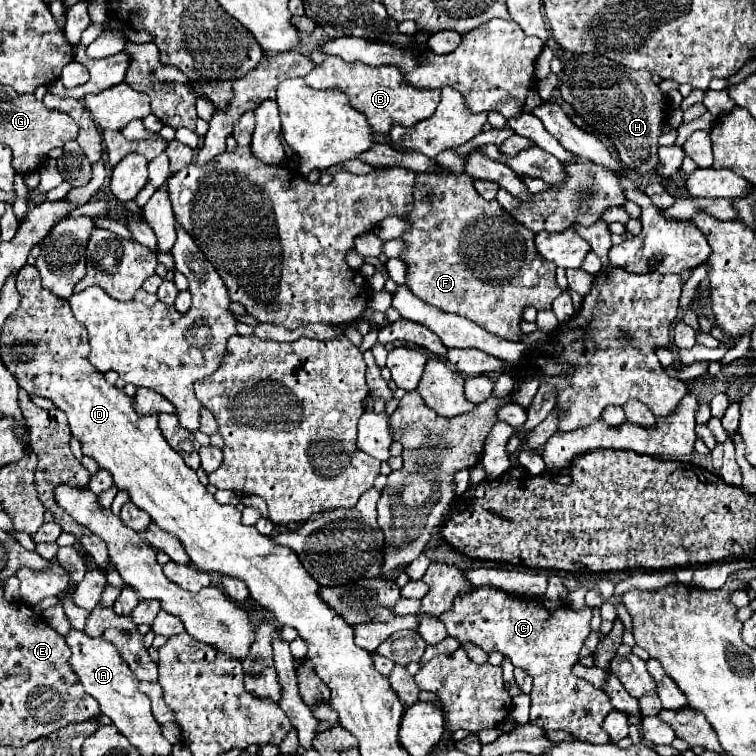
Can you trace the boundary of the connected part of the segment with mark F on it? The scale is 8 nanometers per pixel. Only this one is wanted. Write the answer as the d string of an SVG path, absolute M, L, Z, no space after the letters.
M417 173L415 177L415 213L403 217L411 223L411 231L403 235L407 249L401 259L407 263L407 287L421 297L421 301L435 305L443 311L457 313L479 323L489 333L507 339L521 341L521 315L527 305L535 305L537 311L551 309L553 299L561 293L555 283L555 265L539 257L533 233L517 223L497 201L485 201L475 191L475 179L467 173L459 177L443 173Z

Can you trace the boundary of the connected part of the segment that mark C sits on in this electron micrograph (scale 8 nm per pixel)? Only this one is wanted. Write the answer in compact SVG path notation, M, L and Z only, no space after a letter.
M477 587L475 593L471 593L467 597L459 597L459 601L455 601L455 605L447 613L443 613L439 619L445 623L447 633L451 637L457 637L461 643L465 643L465 641L475 643L477 647L481 647L487 653L497 649L503 655L507 655L513 661L513 665L523 667L533 677L533 691L531 691L531 723L533 725L537 725L541 729L565 731L583 743L605 745L605 743L611 743L611 737L603 731L601 723L613 709L611 699L601 689L593 687L585 679L579 679L571 673L571 667L579 661L579 651L581 651L587 635L591 633L591 629L589 629L591 617L593 617L593 613L589 607L573 611L565 603L549 601L545 597L527 599L527 597L507 595L505 591L495 589L495 587Z

